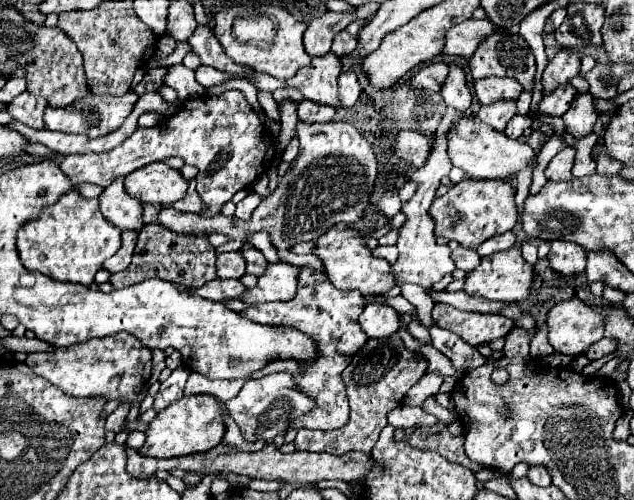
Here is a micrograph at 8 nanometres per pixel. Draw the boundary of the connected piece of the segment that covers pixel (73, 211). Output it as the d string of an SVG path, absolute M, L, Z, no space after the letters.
M77 191L63 195L55 205L43 209L39 219L29 221L17 233L17 249L25 269L37 269L55 281L73 281L85 287L93 285L103 261L113 257L119 247L121 231L101 215L97 199L81 199Z

